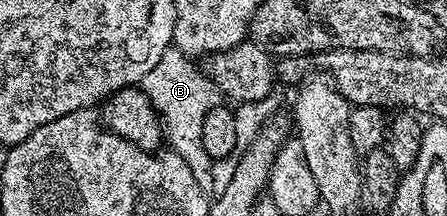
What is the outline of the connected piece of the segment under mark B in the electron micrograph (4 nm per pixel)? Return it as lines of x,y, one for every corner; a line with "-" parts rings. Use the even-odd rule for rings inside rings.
171,46
163,52
163,57
159,58
154,69
141,80
139,87
147,94
148,100
161,117
163,132
170,149
187,162
199,188
209,194
216,189
213,176
215,164
203,148
203,121
210,110
220,105
221,95
204,71
198,67
196,69
194,64
196,63
190,57

